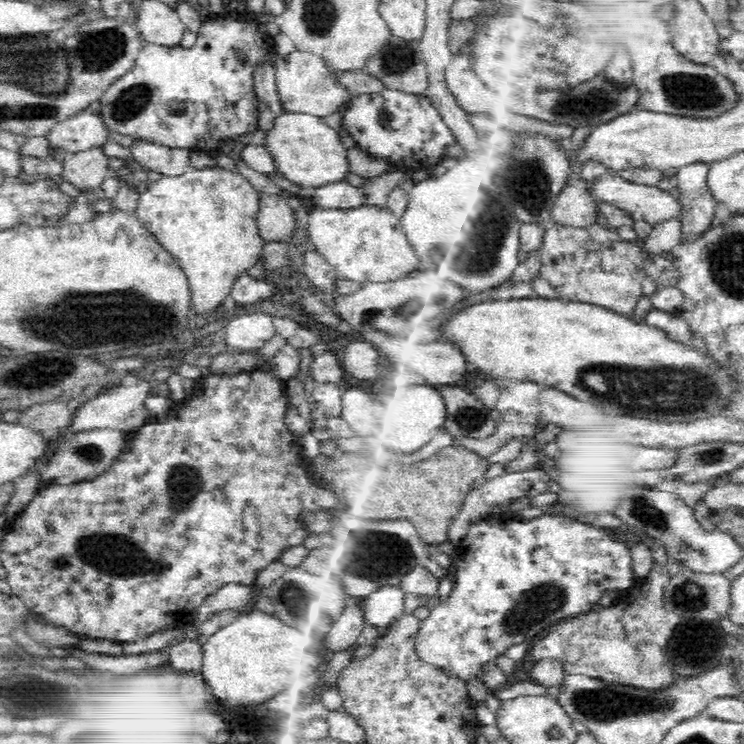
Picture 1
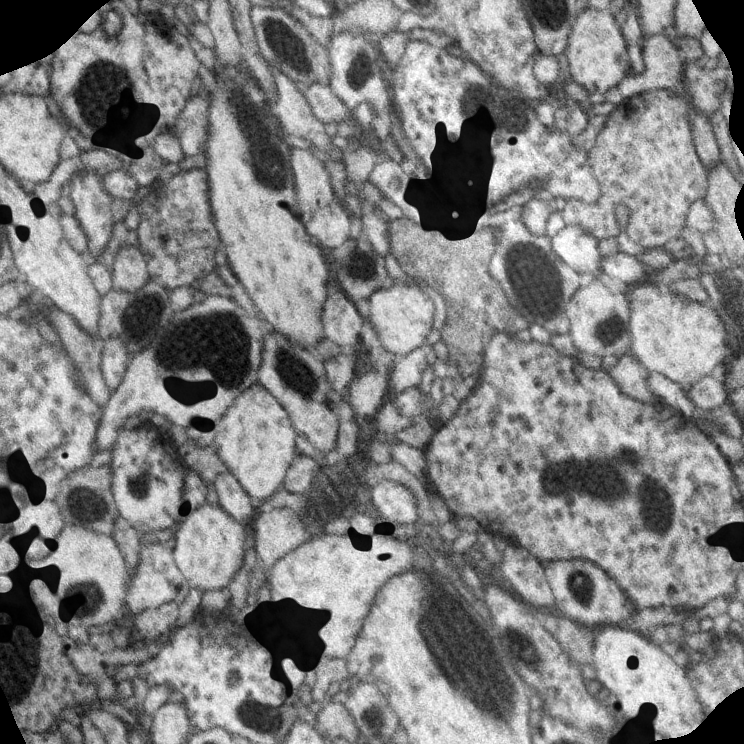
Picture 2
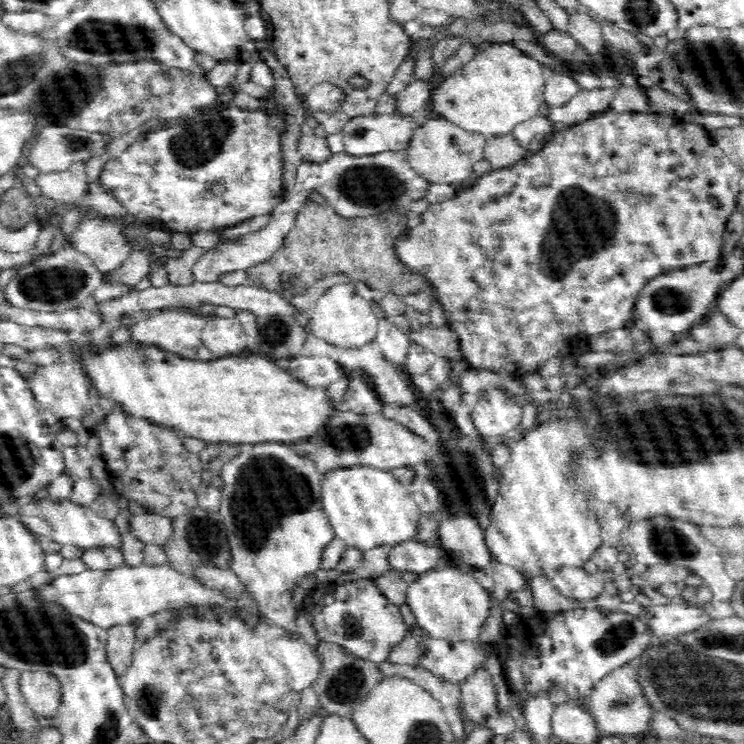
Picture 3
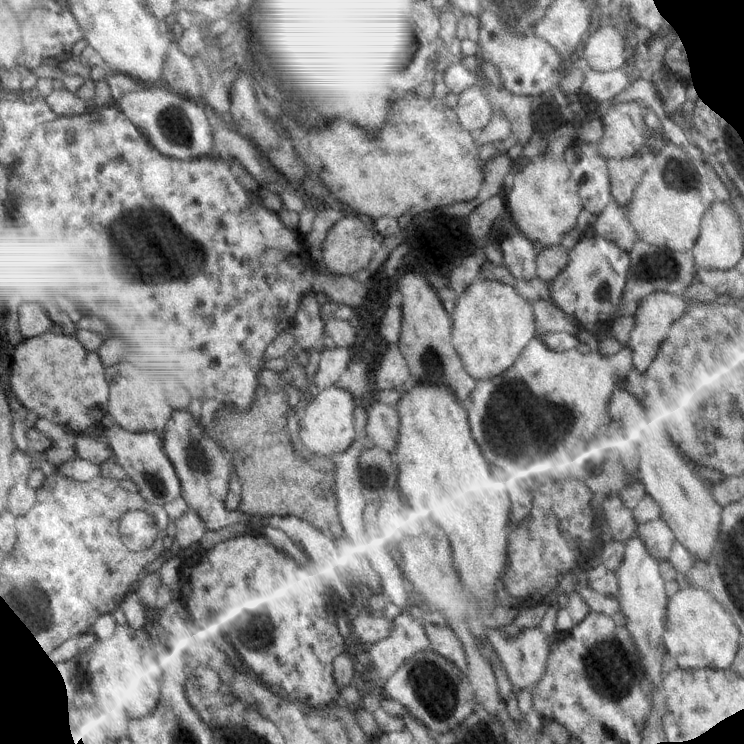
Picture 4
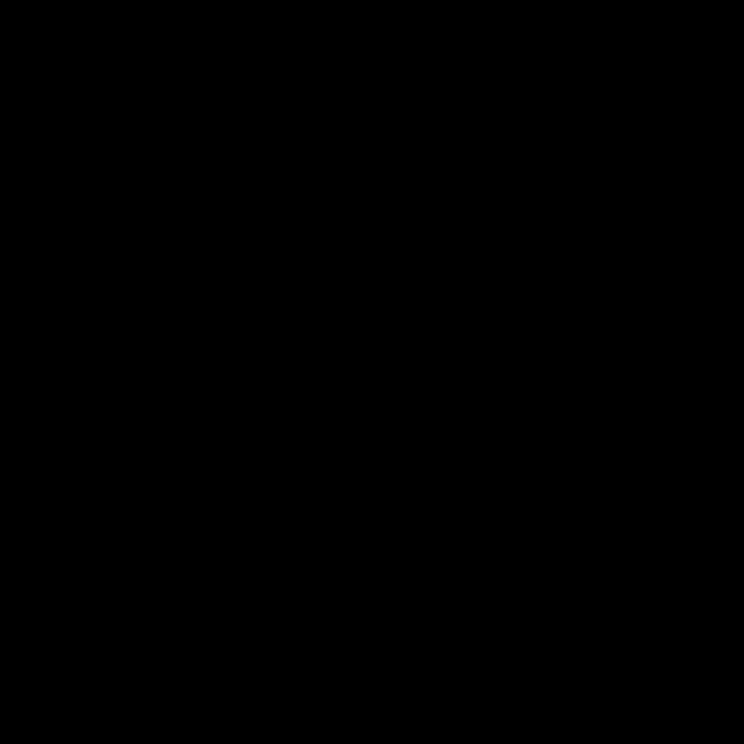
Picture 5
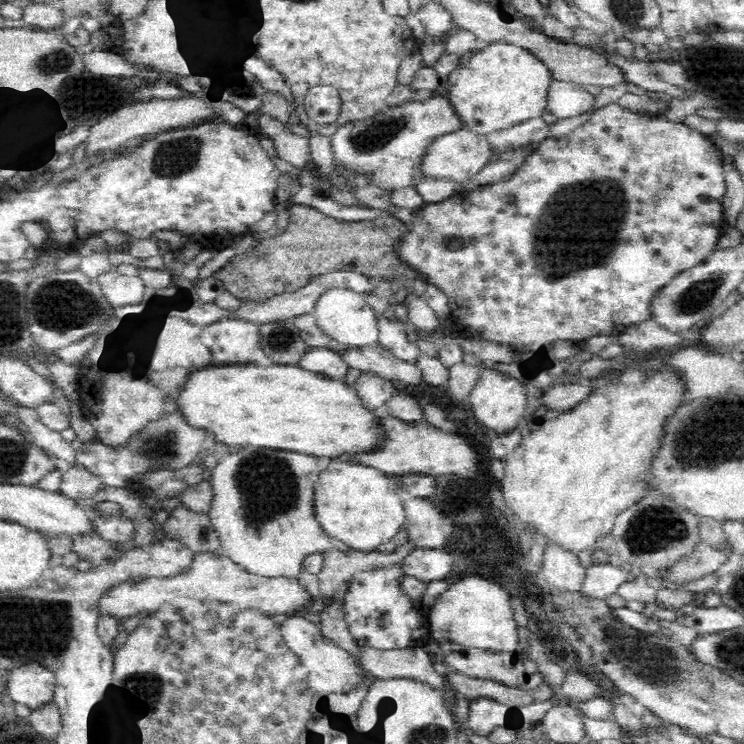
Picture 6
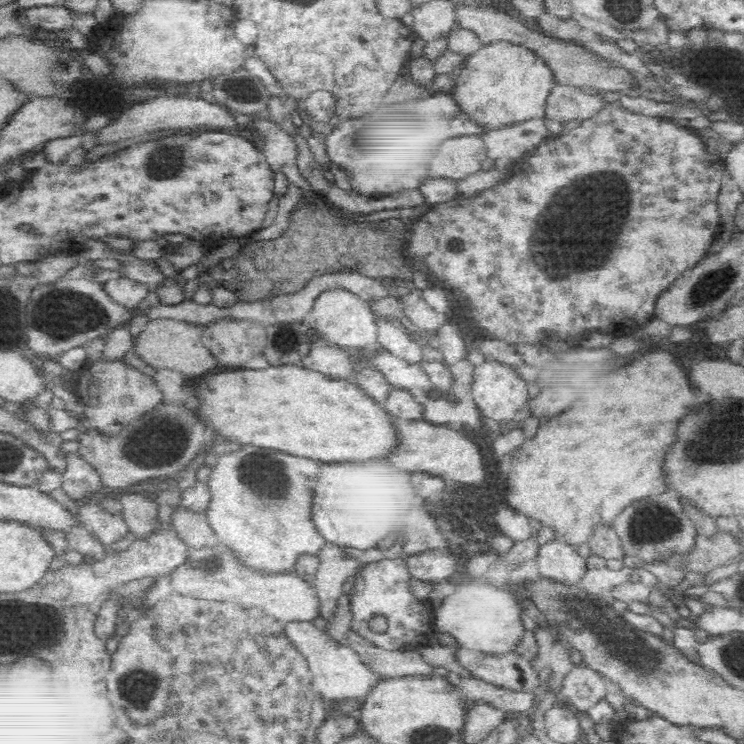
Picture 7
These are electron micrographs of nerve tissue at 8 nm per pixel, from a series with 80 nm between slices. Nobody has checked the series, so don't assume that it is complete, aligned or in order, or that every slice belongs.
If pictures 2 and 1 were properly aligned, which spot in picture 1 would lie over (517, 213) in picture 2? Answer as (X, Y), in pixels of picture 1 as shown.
(440, 571)

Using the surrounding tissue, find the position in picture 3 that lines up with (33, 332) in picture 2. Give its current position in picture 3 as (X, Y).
(166, 644)

